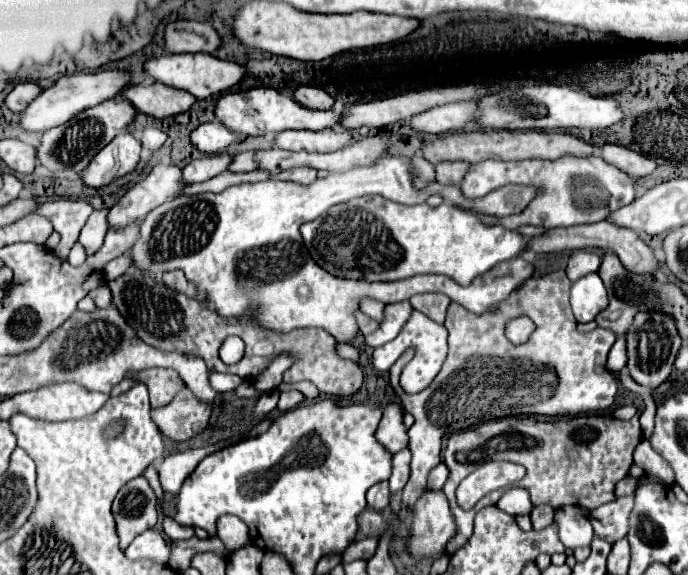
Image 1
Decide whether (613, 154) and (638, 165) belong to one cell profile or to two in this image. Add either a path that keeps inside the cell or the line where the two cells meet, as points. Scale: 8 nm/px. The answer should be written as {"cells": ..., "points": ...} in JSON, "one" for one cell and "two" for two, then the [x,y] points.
{"cells":"one","points":[[627,158]]}

